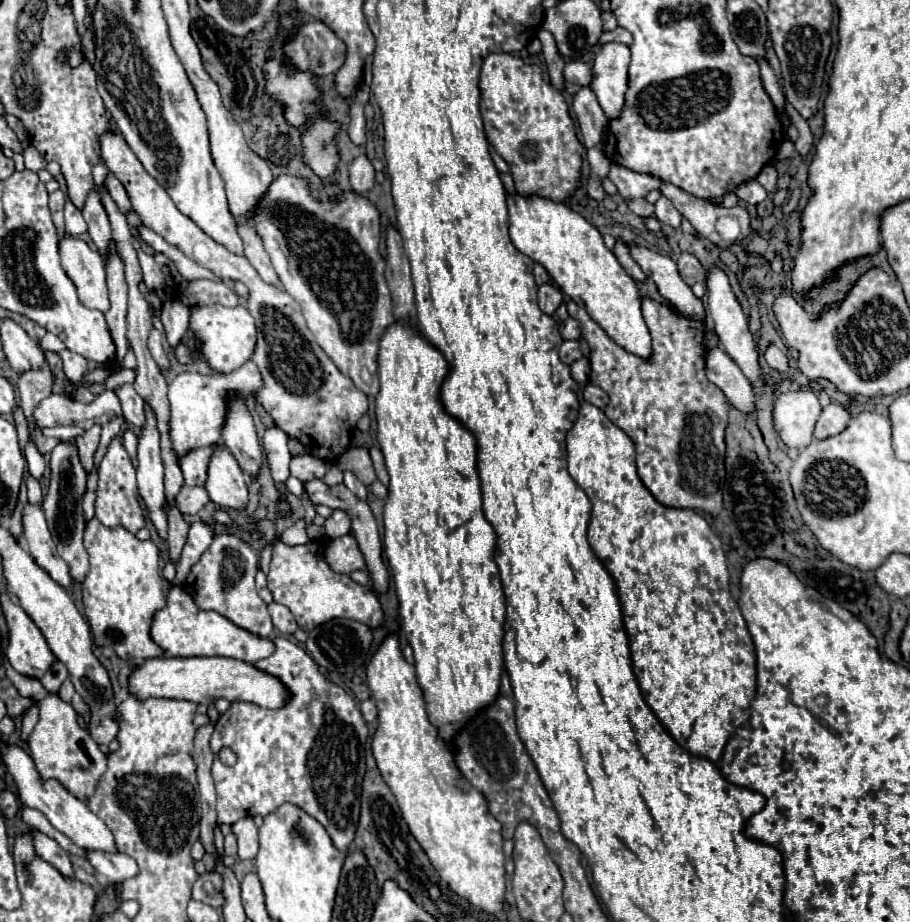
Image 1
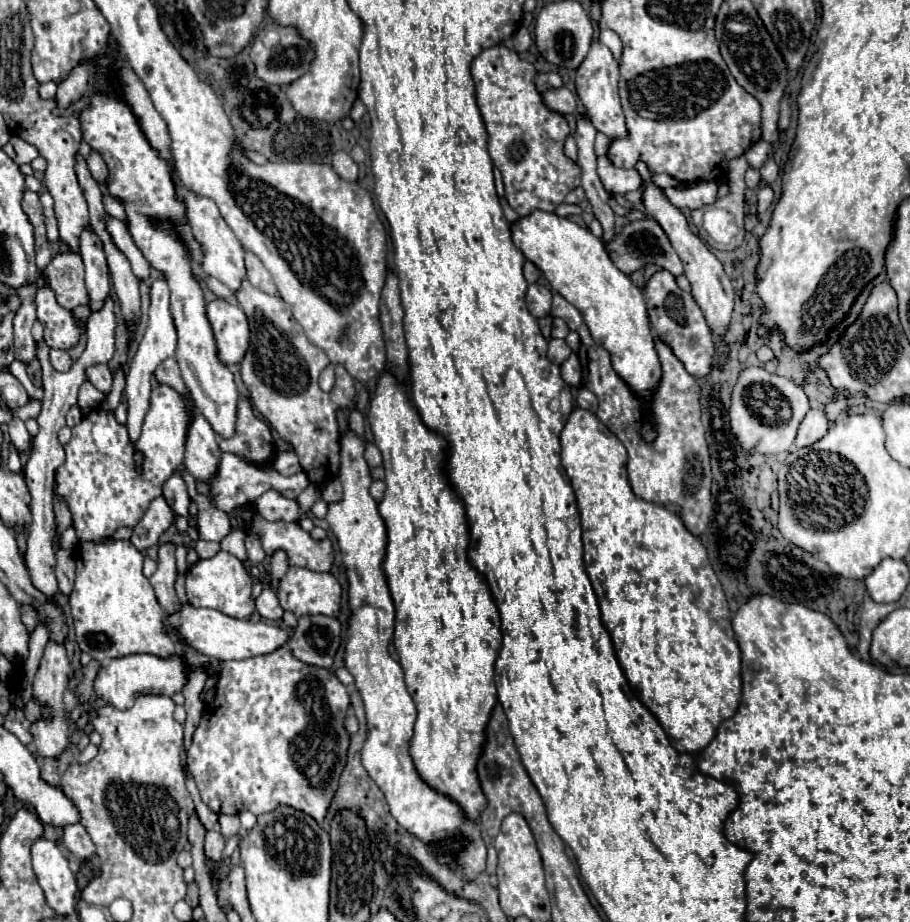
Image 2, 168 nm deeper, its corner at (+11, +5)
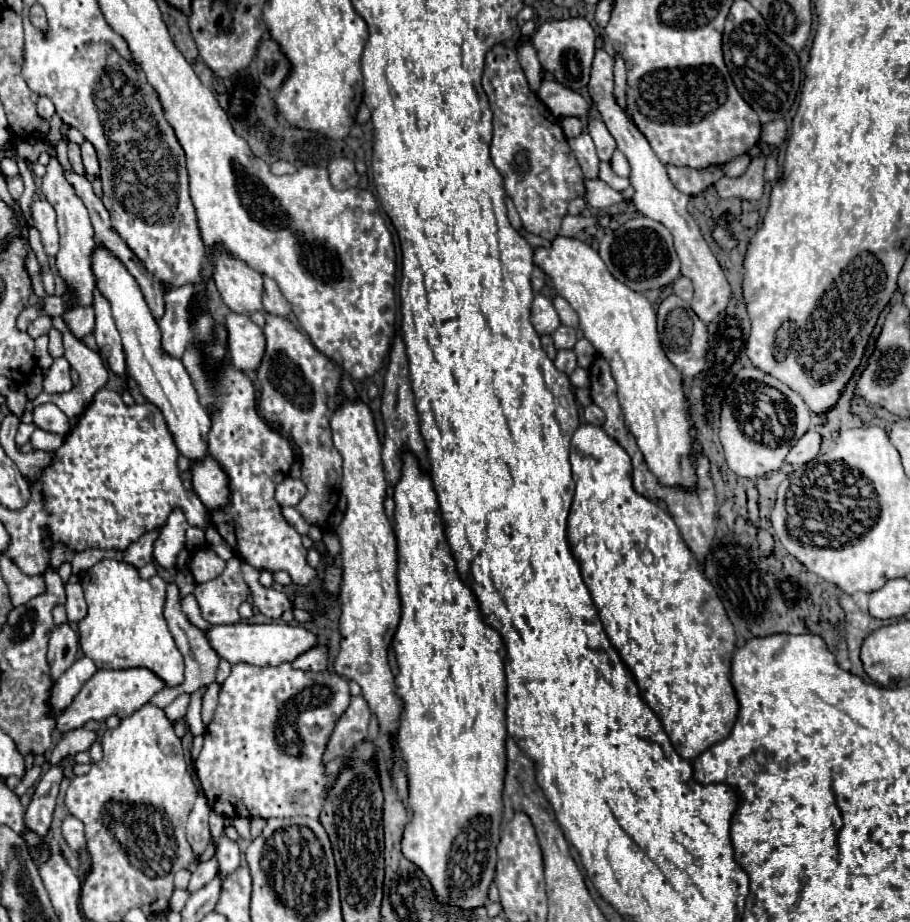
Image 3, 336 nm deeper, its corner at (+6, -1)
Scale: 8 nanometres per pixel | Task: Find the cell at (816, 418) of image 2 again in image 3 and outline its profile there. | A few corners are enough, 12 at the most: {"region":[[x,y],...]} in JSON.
{"region":[[807,431],[789,451],[791,465],[819,455],[821,435]]}

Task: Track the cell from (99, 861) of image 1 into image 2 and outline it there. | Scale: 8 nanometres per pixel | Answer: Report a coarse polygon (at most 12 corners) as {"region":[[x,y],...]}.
{"region":[[80,823],[66,825],[62,841],[78,859],[94,855]]}

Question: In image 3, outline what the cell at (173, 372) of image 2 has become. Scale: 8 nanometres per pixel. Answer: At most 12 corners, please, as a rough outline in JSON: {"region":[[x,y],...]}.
{"region":[[99,243],[129,375],[161,407],[179,453],[207,457],[211,415],[125,265]]}

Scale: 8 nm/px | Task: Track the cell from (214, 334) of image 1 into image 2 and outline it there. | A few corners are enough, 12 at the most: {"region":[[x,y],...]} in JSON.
{"region":[[224,299],[208,305],[220,361],[240,363],[250,327],[244,311]]}

